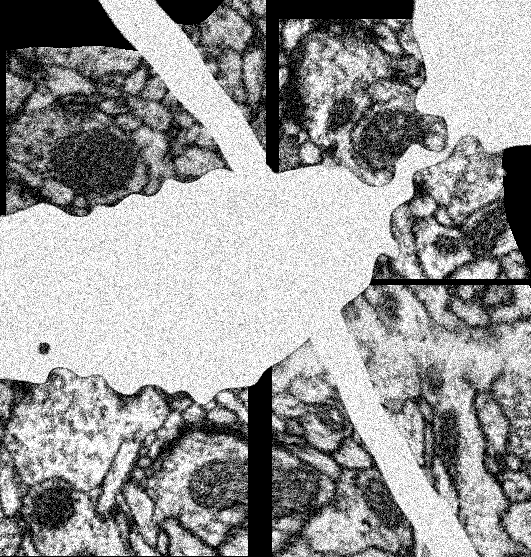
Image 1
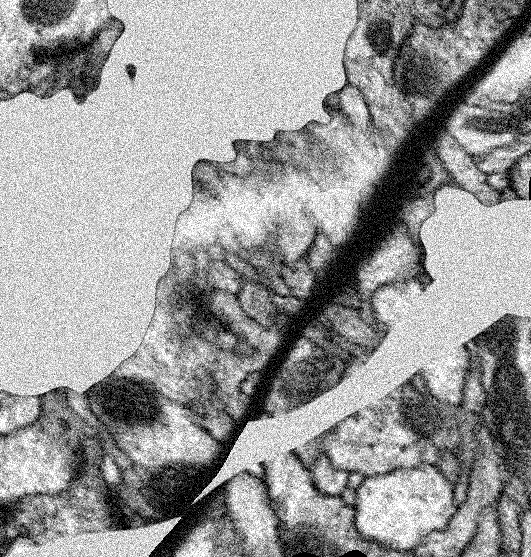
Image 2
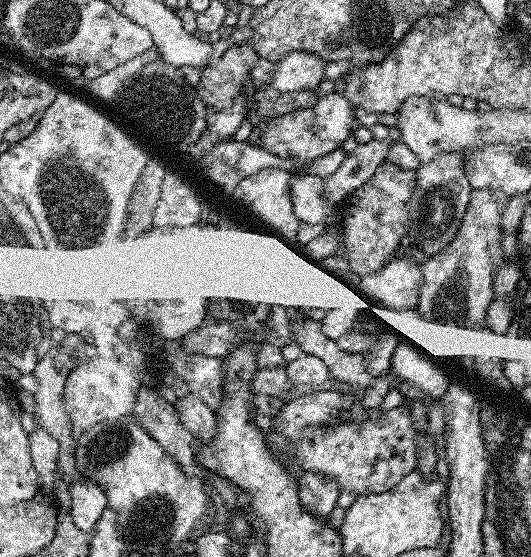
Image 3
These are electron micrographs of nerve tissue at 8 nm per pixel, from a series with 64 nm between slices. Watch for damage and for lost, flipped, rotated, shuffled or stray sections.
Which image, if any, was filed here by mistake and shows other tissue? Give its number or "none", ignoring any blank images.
none

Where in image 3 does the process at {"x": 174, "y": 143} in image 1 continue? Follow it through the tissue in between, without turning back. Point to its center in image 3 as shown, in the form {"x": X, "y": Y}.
{"x": 297, "y": 72}

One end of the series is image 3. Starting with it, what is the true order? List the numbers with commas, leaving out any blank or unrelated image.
3, 2, 1

